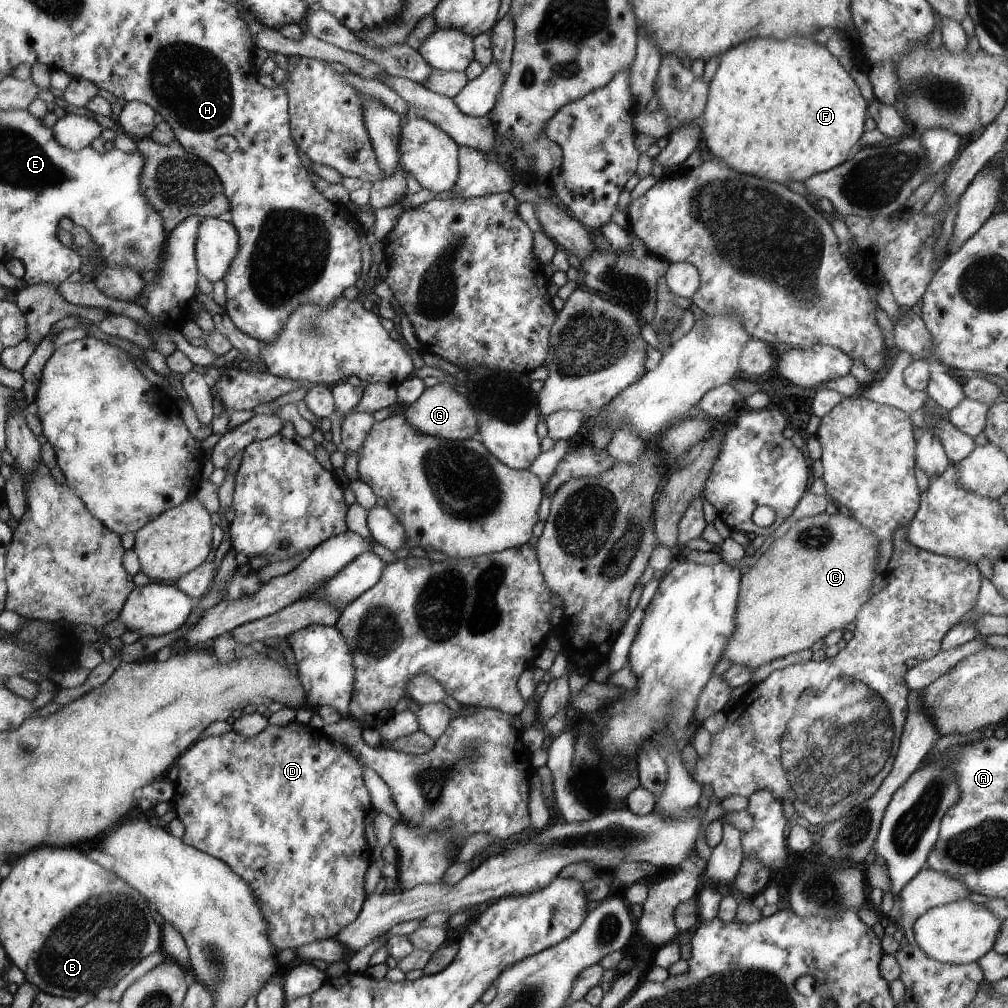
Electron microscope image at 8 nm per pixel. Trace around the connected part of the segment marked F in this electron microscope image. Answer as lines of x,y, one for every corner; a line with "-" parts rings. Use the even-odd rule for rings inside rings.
790,36
785,40
772,40
772,38
752,38
746,44
738,44
738,48
732,48
730,52
721,55
722,62
709,83
709,96
704,112
702,112
701,126
702,137
706,137
706,145
711,156
726,160
728,166
732,166
738,172
752,174
758,178
774,180
780,184
788,182
802,182
809,180
814,174
830,171
834,166
838,167
844,160
850,157
850,148
860,140
864,132
864,120
866,120
866,100
862,98
856,82
850,78
850,74
842,68
842,64
828,52
828,48
816,44
814,39
802,38
802,36

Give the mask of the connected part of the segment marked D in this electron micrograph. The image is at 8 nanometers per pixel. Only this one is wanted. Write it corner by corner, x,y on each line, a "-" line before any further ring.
290,722
284,728
268,724
262,732
252,737
244,737
231,731
221,736
210,736
198,740
175,765
179,776
175,785
175,798
172,798
176,817
184,824
185,834
181,840
185,844
228,864
250,886
260,903
261,912
269,922
269,937
278,951
295,950
298,946
314,943
314,940
325,940
336,937
346,927
349,927
361,915
368,895
364,892
364,874
373,859
373,850
364,836
364,824
373,813
372,794
365,781
365,769
354,754
344,745
333,741
322,729
317,730
310,725

